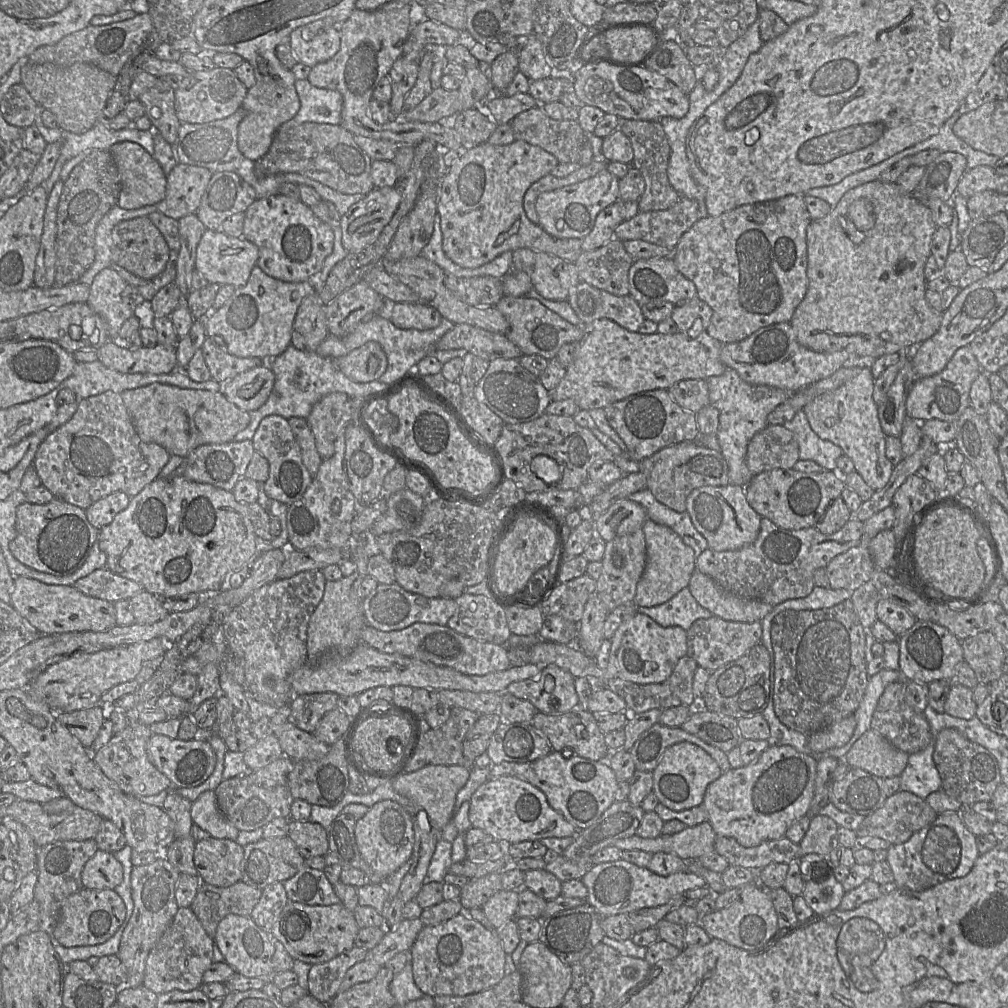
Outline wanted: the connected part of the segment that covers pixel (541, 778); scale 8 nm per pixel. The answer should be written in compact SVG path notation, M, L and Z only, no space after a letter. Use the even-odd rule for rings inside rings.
M551 751L532 762L492 764L489 779L500 776L516 777L539 788L546 795L549 805L577 830L591 826L600 818L615 801L614 795L618 787L618 780L607 761L593 761L578 755L565 758L560 751Z

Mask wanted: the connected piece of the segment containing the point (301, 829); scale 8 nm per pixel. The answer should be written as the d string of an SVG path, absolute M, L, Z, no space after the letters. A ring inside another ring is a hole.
M290 820L288 837L306 859L325 856L329 852L327 830L318 823Z

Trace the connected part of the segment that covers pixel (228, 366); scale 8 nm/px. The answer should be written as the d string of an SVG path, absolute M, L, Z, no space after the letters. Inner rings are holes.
M207 336L201 347L211 379L224 385L240 373L261 366L267 359L257 357L237 357L226 351L226 343L219 346L213 337Z

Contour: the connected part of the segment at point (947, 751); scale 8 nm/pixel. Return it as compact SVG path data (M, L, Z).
M945 728L938 733L933 760L942 781L941 789L963 807L991 801L997 786L1002 782L995 757L986 748L970 741L954 728Z

